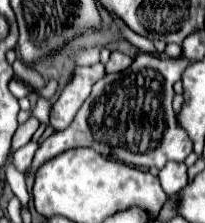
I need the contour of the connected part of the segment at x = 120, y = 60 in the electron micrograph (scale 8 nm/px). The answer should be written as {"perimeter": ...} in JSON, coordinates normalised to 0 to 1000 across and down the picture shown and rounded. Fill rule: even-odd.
{"perimeter":[[[541,233],[541,269],[522,278],[522,323],[580,323],[580,314],[620,314],[620,296],[639,296],[649,260],[600,242],[600,233]]]}

